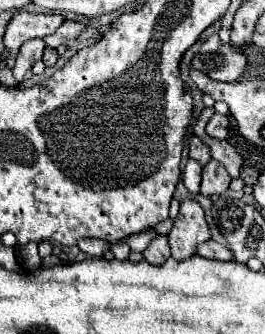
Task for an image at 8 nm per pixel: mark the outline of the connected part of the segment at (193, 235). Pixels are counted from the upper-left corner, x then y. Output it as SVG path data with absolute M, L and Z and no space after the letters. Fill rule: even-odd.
M186 199L180 203L180 213L174 219L174 227L168 233L172 257L182 261L196 253L196 247L210 239L210 229L204 219L204 211L198 201Z

